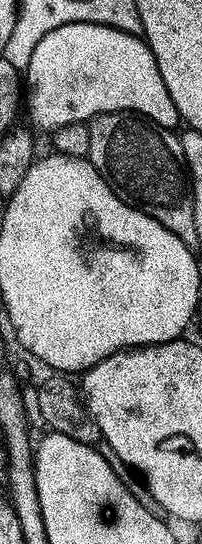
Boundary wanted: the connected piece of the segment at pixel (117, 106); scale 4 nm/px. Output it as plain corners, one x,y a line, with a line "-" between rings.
99,24
60,26
60,30
52,30
52,34
40,38
32,62
24,70
24,104
30,107
29,123
35,129
43,128
46,134
65,124
89,122
102,112
133,112
159,128
171,130
180,124
176,102
172,102
164,78
160,78
160,66
156,66
156,58
145,39

